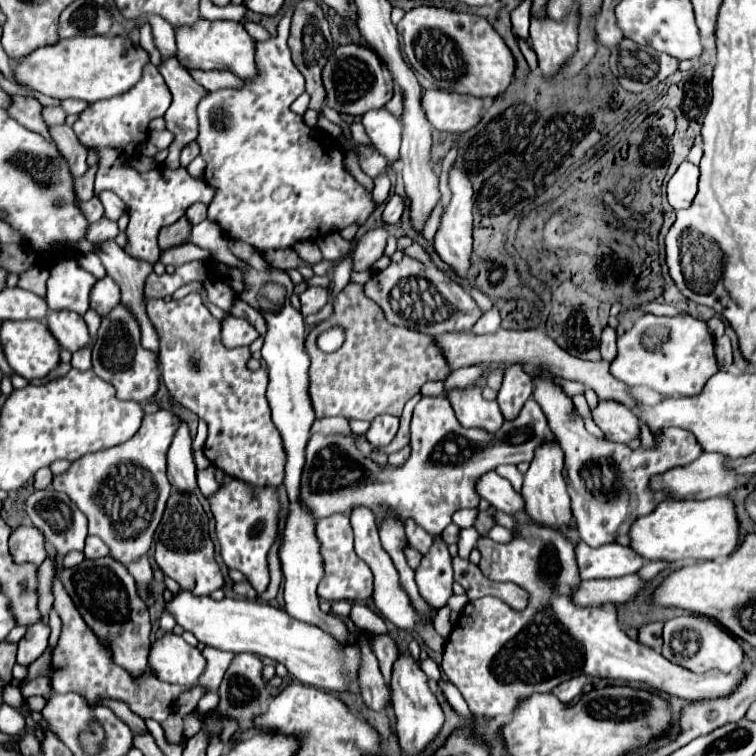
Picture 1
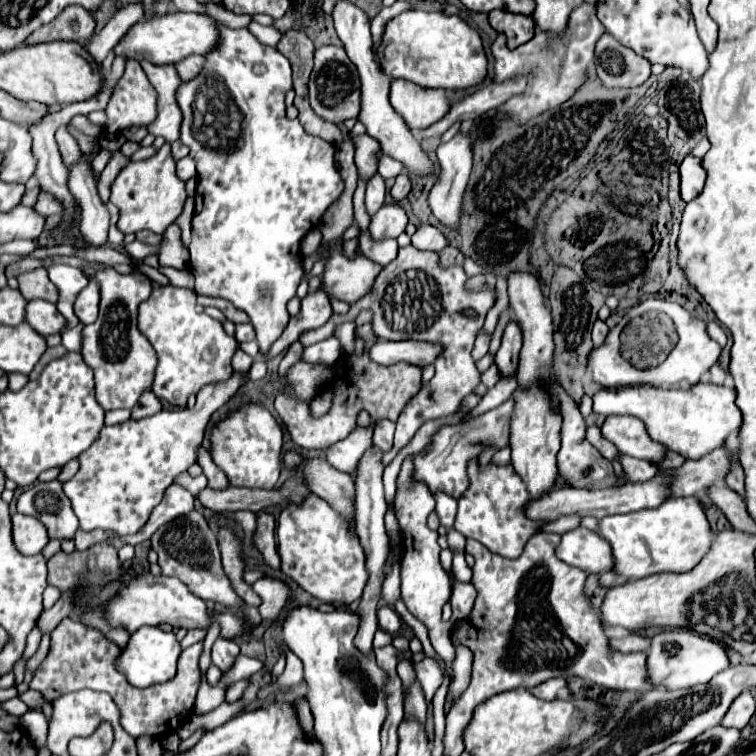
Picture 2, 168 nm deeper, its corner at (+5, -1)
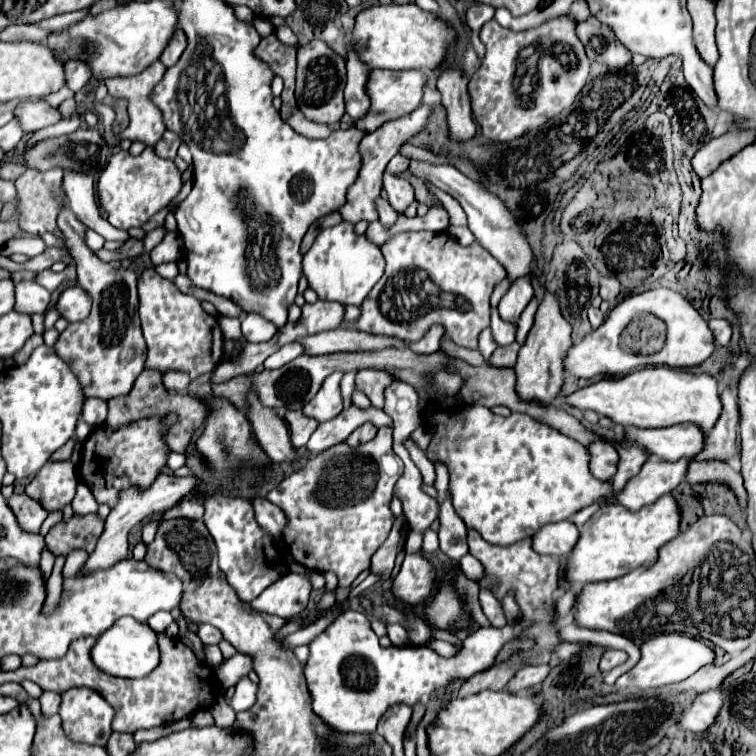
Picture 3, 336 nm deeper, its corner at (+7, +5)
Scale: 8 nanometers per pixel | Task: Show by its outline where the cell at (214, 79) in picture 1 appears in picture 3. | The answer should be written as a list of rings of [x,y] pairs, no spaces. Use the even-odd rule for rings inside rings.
[[[176,30],[176,34],[172,36],[172,42],[168,42],[166,50],[162,52],[160,62],[164,62],[166,66],[174,66],[180,60],[184,50],[186,50],[186,34],[182,30]]]

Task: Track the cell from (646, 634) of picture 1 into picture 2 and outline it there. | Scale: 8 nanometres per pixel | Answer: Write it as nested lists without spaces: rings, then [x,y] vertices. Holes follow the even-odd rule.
[[[628,634],[622,638],[610,638],[610,650],[630,654],[630,652],[644,652],[650,648],[650,640],[642,638],[640,634]]]

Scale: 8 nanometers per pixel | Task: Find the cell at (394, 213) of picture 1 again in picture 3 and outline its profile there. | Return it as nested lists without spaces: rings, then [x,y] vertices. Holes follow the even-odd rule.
[[[396,154],[396,156],[388,162],[386,172],[388,172],[388,174],[394,174],[394,176],[400,176],[402,172],[406,172],[406,168],[408,168],[408,158],[402,156],[402,154]]]

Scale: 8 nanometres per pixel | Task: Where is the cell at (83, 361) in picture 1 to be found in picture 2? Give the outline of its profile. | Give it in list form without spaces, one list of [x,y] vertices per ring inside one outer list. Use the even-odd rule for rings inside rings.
[[[82,324],[78,326],[78,328],[72,328],[72,330],[68,330],[68,332],[64,332],[62,334],[62,346],[66,348],[66,350],[70,350],[70,352],[78,352],[80,350],[80,332],[82,332]]]

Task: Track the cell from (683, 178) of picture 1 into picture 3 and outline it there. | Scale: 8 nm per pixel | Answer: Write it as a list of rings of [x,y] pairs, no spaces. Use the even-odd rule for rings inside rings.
[[[744,130],[726,132],[724,136],[712,138],[692,156],[694,174],[698,178],[710,176],[726,158],[730,158],[730,154],[740,152],[740,148],[744,148],[752,142],[754,142],[754,132],[744,132]]]

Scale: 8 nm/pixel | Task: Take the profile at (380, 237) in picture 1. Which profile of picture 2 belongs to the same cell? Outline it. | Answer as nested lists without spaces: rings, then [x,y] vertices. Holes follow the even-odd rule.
[[[388,202],[384,204],[370,222],[370,234],[376,240],[384,240],[384,238],[398,238],[404,228],[408,224],[408,216],[406,210],[402,208],[400,202]]]

